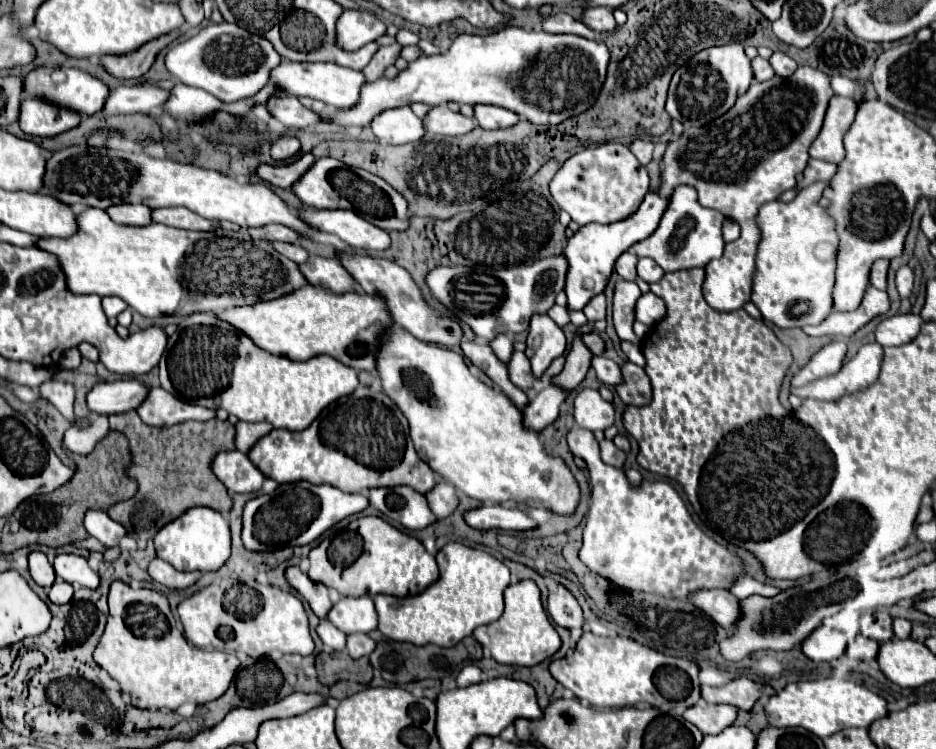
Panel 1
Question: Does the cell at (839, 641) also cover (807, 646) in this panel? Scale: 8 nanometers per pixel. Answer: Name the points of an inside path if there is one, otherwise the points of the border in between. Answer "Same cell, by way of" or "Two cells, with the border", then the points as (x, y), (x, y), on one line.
Same cell, by way of (815, 651)

